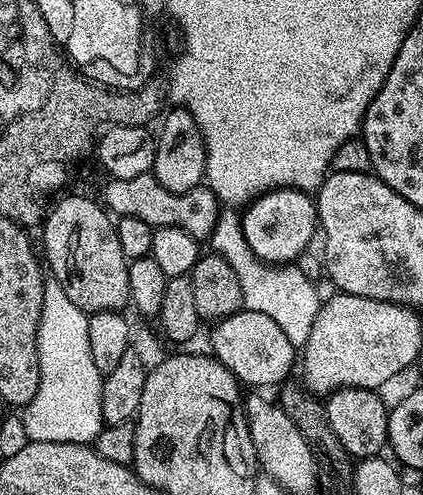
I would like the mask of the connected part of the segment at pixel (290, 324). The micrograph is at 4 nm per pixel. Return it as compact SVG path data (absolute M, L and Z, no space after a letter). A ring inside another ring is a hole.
M218 210L215 229L209 238L210 250L216 255L223 256L234 270L243 294L243 309L266 314L283 329L283 333L294 346L304 346L323 302L318 297L317 286L314 280L309 279L295 265L274 265L262 262L252 252L246 237L243 236L241 218L242 216L236 210Z

